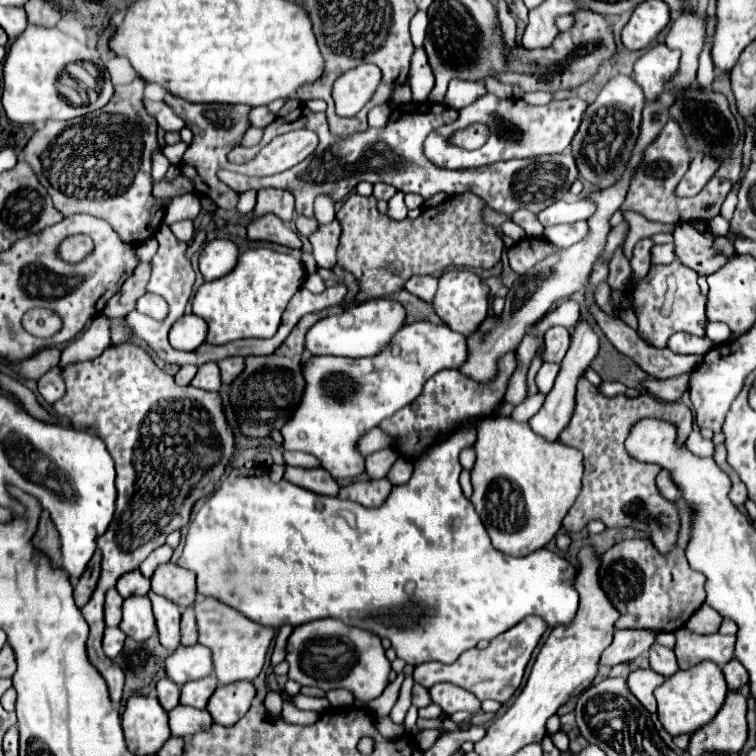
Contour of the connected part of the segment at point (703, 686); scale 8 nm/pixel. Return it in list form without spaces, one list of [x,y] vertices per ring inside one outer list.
[[[700,662],[694,668],[680,670],[674,676],[666,678],[666,682],[654,690],[654,696],[658,700],[658,720],[670,736],[694,734],[716,716],[724,704],[726,694],[728,686],[722,668],[712,662]]]

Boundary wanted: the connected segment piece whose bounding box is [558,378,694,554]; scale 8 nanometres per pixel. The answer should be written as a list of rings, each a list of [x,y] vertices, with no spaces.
[[[580,378],[576,392],[576,412],[558,438],[562,444],[568,444],[584,454],[582,490],[562,520],[562,528],[568,534],[580,532],[588,520],[600,518],[606,524],[606,528],[634,526],[634,530],[648,532],[652,544],[660,554],[668,554],[676,546],[680,514],[678,506],[658,492],[656,476],[660,472],[660,466],[638,462],[626,452],[624,446],[632,426],[644,418],[672,422],[678,428],[678,446],[684,446],[694,424],[690,408],[680,402],[656,402],[656,398],[648,392],[640,394],[638,398],[606,398],[598,394],[596,386]]]

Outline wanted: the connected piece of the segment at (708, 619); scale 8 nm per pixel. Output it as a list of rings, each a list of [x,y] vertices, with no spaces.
[[[702,604],[694,612],[694,616],[688,620],[686,628],[690,632],[696,632],[696,634],[712,634],[712,632],[716,632],[720,628],[720,622],[722,622],[722,616],[716,610],[712,610],[710,606]]]

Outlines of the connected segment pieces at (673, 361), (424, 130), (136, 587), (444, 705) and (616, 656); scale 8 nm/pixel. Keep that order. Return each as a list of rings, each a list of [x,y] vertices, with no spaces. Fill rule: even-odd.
[[[592,306],[592,316],[596,320],[596,324],[602,328],[602,332],[608,336],[608,340],[622,352],[626,354],[628,358],[632,358],[646,374],[650,374],[652,378],[672,378],[672,376],[678,376],[678,374],[684,374],[688,372],[690,368],[695,368],[703,359],[697,355],[680,355],[674,354],[672,350],[664,348],[654,348],[654,346],[648,346],[644,340],[638,338],[636,330],[632,330],[628,324],[624,324],[620,318],[612,318],[608,314],[604,314],[598,306]]]
[[[410,102],[396,106],[390,114],[390,120],[384,128],[368,128],[362,134],[356,134],[348,140],[338,140],[328,132],[326,116],[324,112],[310,112],[306,106],[290,112],[286,118],[276,118],[272,124],[264,128],[264,138],[260,144],[252,148],[238,148],[238,150],[260,150],[264,144],[268,144],[274,136],[286,134],[294,128],[308,128],[314,130],[320,138],[320,144],[316,148],[316,154],[308,156],[302,164],[286,170],[278,176],[266,176],[266,178],[250,178],[244,174],[236,174],[230,170],[220,170],[218,178],[228,184],[236,192],[246,190],[258,190],[258,188],[286,188],[294,194],[298,202],[298,214],[306,218],[314,218],[314,198],[326,194],[332,202],[344,200],[358,182],[386,182],[396,186],[398,190],[420,194],[422,198],[430,198],[438,192],[444,194],[462,194],[462,192],[474,192],[478,194],[488,208],[512,216],[516,210],[526,208],[534,214],[542,212],[550,204],[558,202],[572,186],[572,182],[578,176],[574,156],[572,154],[554,154],[554,156],[536,156],[526,160],[506,160],[500,164],[490,164],[488,168],[464,168],[464,170],[446,170],[436,168],[426,156],[424,156],[424,138],[434,132],[440,126],[452,124],[458,118],[458,112],[446,104],[434,104],[434,102]]]
[[[132,570],[118,580],[116,590],[120,592],[122,598],[130,598],[130,596],[136,596],[136,594],[144,596],[150,590],[150,580],[144,578],[140,570]]]
[[[450,682],[432,686],[430,696],[432,696],[432,702],[442,708],[444,714],[452,714],[452,712],[460,712],[460,710],[476,714],[480,710],[480,700],[472,692],[456,686],[456,684],[450,684]]]
[[[616,630],[612,644],[600,656],[600,664],[616,666],[642,656],[652,646],[654,636],[652,630]]]

